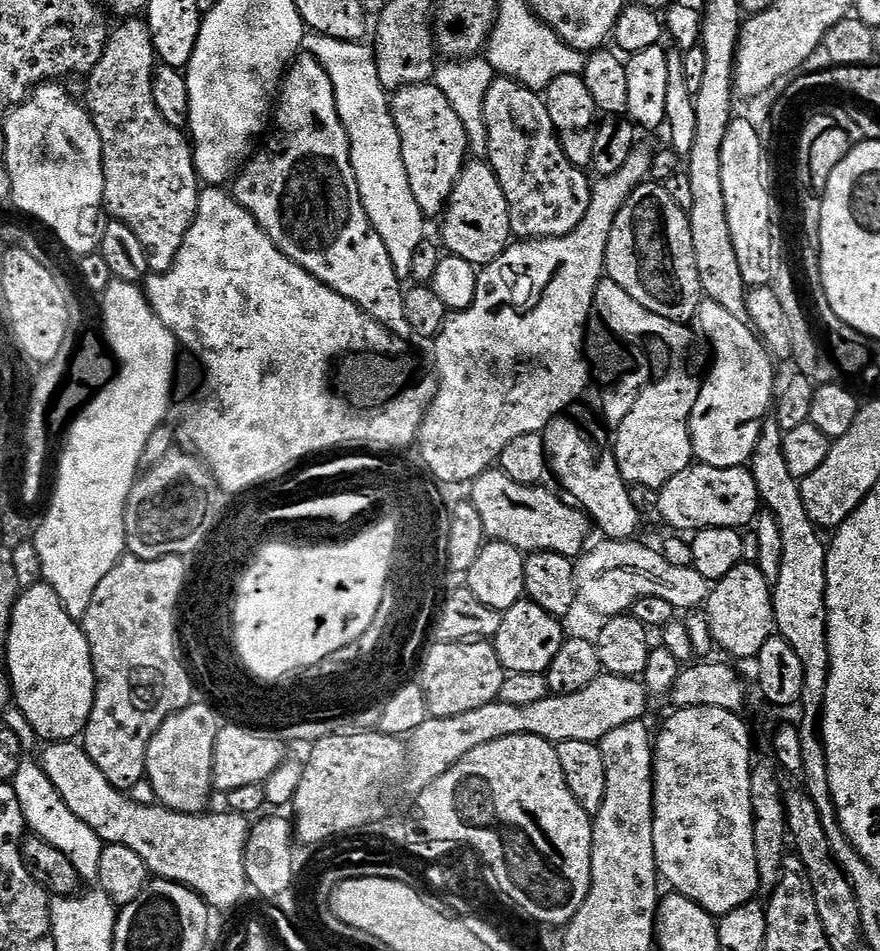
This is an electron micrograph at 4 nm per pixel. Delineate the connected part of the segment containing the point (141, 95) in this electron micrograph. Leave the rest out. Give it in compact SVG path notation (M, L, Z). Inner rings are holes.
M140 18L125 19L117 28L115 25L102 58L87 77L86 104L100 137L104 139L104 202L107 211L112 211L119 223L130 224L139 230L145 245L165 244L166 247L175 249L191 230L196 221L196 213L202 207L202 181L194 152L192 156L193 145L189 137L185 133L184 137L176 129L179 127L164 117L154 100L157 67L156 48L152 45L152 31L148 29L147 23Z

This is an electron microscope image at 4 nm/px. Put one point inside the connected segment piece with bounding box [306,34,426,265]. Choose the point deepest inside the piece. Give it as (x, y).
(377, 149)

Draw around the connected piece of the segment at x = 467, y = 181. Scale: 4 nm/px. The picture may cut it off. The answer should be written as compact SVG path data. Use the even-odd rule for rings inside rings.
M469 163L460 176L450 203L446 208L448 221L444 224L444 244L447 251L471 264L487 266L497 260L513 243L512 208L500 185L500 176L488 164Z

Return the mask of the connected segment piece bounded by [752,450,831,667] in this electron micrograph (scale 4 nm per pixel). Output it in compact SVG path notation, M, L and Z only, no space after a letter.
M759 451L752 462L752 471L755 480L758 482L760 497L765 505L770 506L776 516L778 527L776 532L782 541L781 567L776 578L776 585L773 589L774 606L777 629L784 634L790 642L795 653L801 653L805 661L812 665L818 663L827 667L830 662L828 648L828 553L830 551L827 539L824 540L820 533L821 529L813 520L807 499L797 481L789 475L789 466L785 460L783 451L776 452Z

